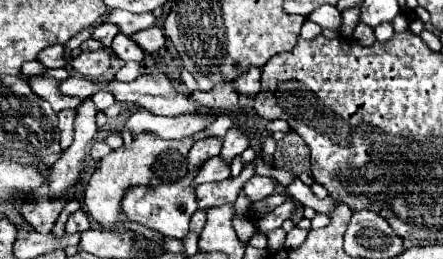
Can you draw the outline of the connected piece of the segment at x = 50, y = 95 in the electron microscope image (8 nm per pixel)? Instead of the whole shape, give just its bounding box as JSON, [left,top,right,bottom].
[19,74,81,112]

